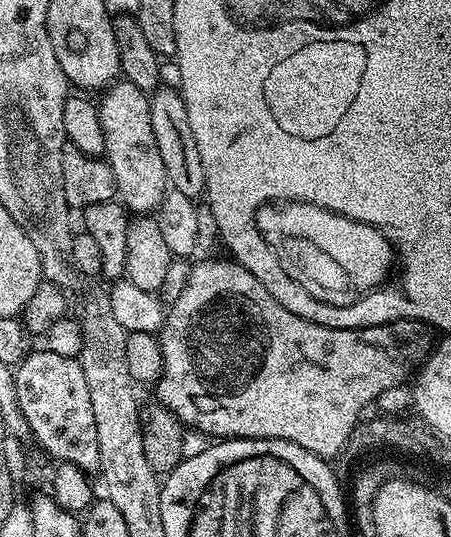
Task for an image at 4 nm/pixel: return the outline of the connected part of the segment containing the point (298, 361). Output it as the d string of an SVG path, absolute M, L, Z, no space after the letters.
M225 259L225 261L200 260L204 261L195 262L191 266L189 279L182 288L178 299L167 310L164 325L160 328L158 340L164 366L159 380L155 382L154 389L156 389L155 400L167 407L179 419L181 425L189 429L196 429L209 439L231 439L233 437L282 439L290 443L298 443L298 447L306 447L306 451L319 457L333 459L332 457L338 456L340 452L345 452L347 443L361 420L360 412L367 405L371 406L376 397L382 395L382 391L390 391L390 387L405 384L413 376L414 371L419 370L420 366L424 364L434 348L434 337L431 337L433 334L430 332L429 326L422 321L391 321L385 325L366 327L365 329L322 327L318 323L310 323L300 316L286 311L286 307L282 307L282 303L277 303L271 297L270 291L266 291L266 287L262 287L262 283L258 283L258 279L254 279L254 275L250 275L250 271L246 271L246 267L242 267L236 261L231 259Z

